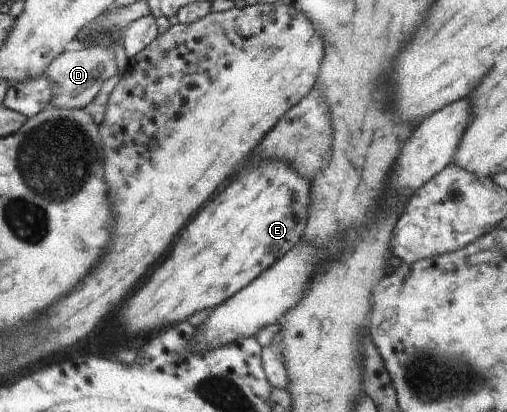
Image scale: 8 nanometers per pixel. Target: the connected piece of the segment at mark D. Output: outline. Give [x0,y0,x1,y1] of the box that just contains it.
[45,45,117,109]

